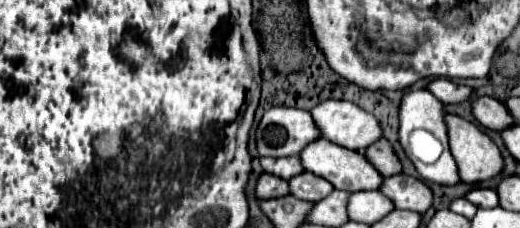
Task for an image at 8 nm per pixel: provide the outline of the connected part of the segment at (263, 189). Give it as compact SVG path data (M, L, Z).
M262 174L256 184L256 196L262 200L280 198L280 196L288 196L288 194L290 194L288 182L284 178L274 176L274 174Z

